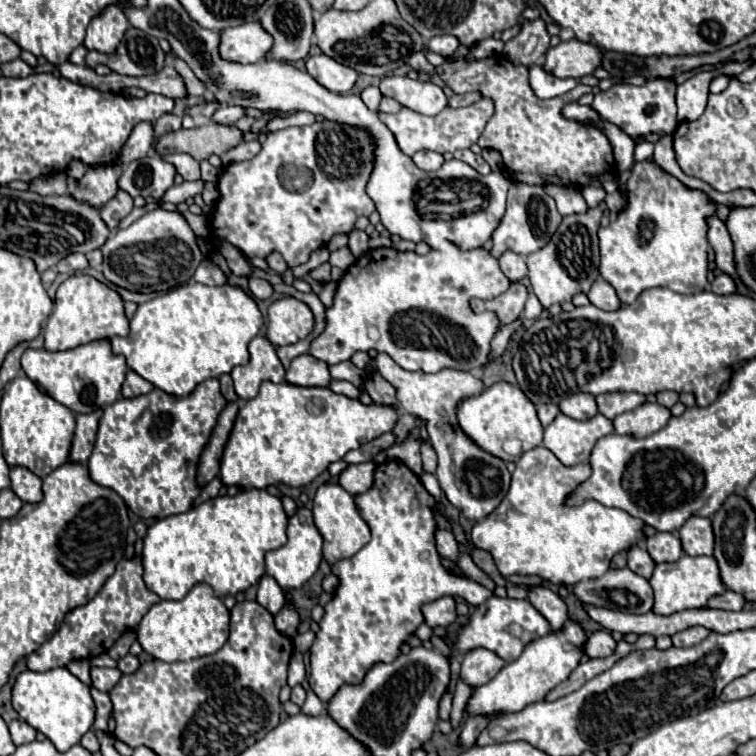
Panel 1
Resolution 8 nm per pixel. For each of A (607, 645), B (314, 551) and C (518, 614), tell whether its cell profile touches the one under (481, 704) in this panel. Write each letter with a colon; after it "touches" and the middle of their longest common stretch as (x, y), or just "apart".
A: touches (584, 645)
B: apart
C: touches (527, 644)

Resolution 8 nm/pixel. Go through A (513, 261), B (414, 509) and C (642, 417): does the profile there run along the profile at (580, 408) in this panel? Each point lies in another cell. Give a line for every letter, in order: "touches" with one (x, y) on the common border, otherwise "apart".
A: apart
B: apart
C: apart

